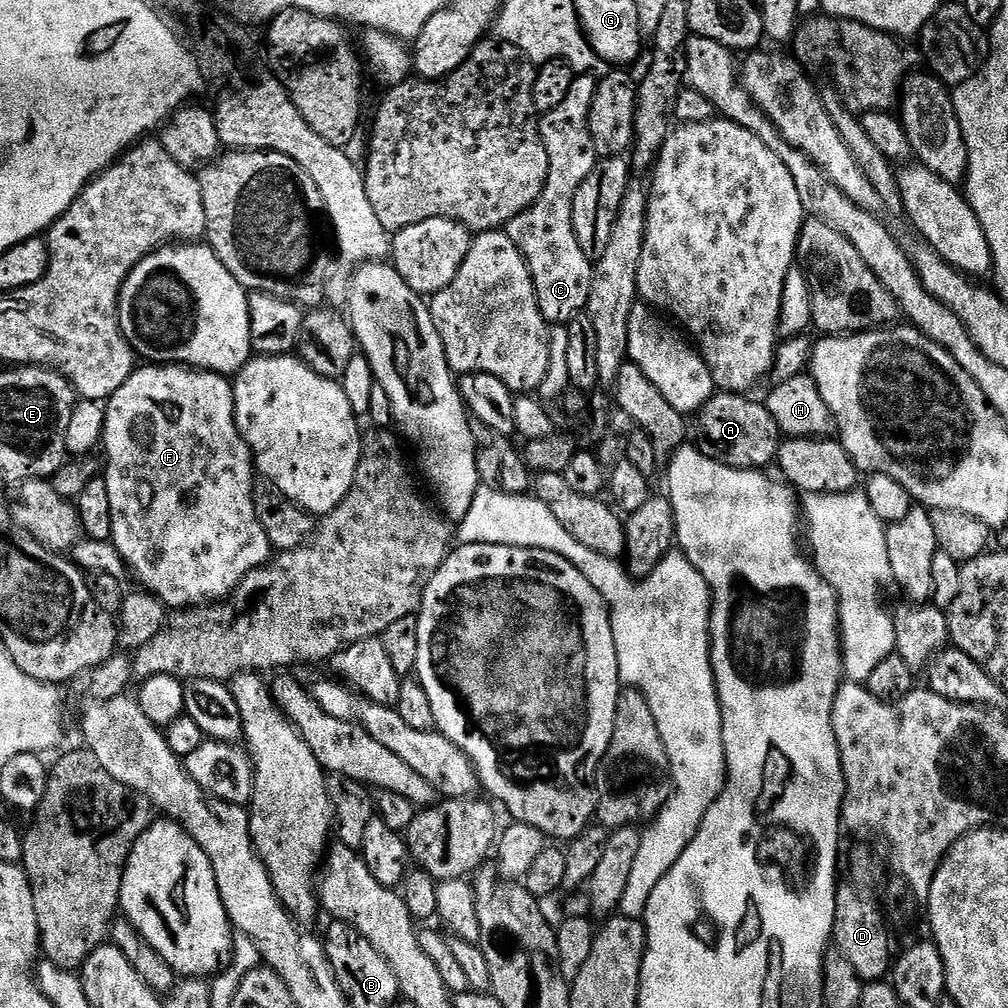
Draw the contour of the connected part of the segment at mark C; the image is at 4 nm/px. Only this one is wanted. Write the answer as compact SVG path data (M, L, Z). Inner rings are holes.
M578 74L561 104L540 116L540 137L548 155L548 177L542 194L518 218L506 225L510 242L518 246L536 287L538 306L552 326L567 325L588 307L592 285L593 261L582 254L578 234L574 234L574 194L595 170L598 157L590 134L588 119L594 102L597 77Z

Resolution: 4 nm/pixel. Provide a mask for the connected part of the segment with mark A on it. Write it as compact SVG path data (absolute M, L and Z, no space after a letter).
M721 391L719 394L713 395L712 399L700 409L698 413L698 419L700 419L700 444L698 443L698 450L703 456L709 456L711 460L717 460L719 464L725 464L731 468L750 468L753 470L764 470L767 469L767 464L770 465L775 461L778 450L780 449L780 441L782 439L782 433L778 422L774 422L774 418L770 414L767 403L761 402L760 404L756 400L751 400L753 397L748 394L737 394L735 392Z

